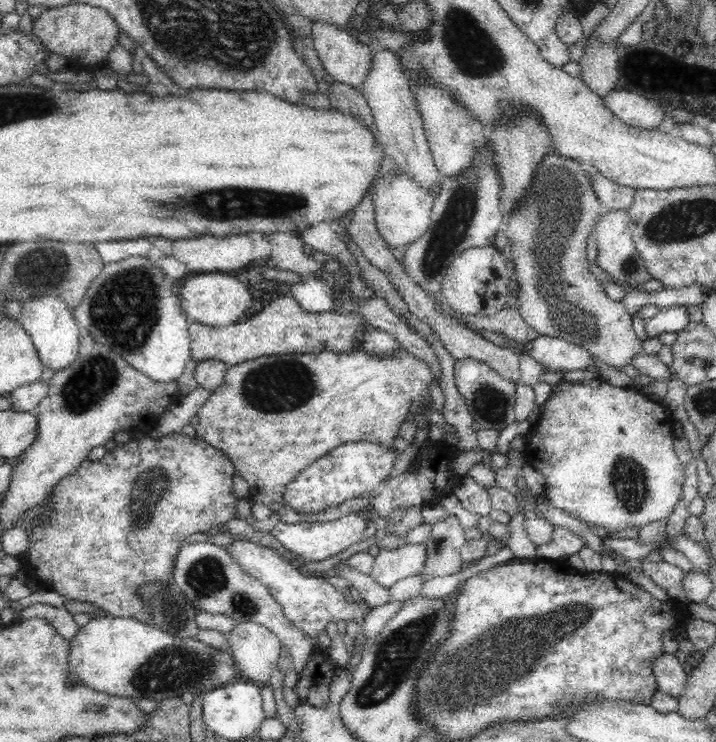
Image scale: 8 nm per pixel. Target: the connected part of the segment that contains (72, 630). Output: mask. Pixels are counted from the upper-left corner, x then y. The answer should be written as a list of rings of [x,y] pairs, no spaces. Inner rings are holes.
[[[38,603],[24,608],[19,614],[19,622],[26,622],[26,620],[34,618],[45,620],[48,624],[51,624],[64,640],[71,641],[79,631],[76,623],[74,623],[74,618],[66,612],[64,607],[56,608]]]

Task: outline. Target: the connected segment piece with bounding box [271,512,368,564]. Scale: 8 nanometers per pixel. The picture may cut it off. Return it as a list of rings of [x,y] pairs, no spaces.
[[[359,512],[356,515],[349,515],[338,521],[322,523],[305,523],[300,525],[286,525],[284,523],[278,523],[271,530],[271,535],[278,541],[278,544],[287,550],[289,554],[293,554],[295,558],[303,560],[304,562],[322,562],[338,552],[344,552],[348,550],[350,546],[358,544],[361,540],[364,529],[367,527],[365,519],[359,516]]]

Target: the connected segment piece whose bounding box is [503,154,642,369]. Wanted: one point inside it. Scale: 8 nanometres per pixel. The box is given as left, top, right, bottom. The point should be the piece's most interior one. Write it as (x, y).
(547, 230)

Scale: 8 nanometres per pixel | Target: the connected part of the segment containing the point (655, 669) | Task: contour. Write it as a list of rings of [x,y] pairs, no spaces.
[[[664,651],[657,659],[654,657],[651,660],[651,673],[659,691],[675,697],[682,694],[688,674],[674,654]]]

